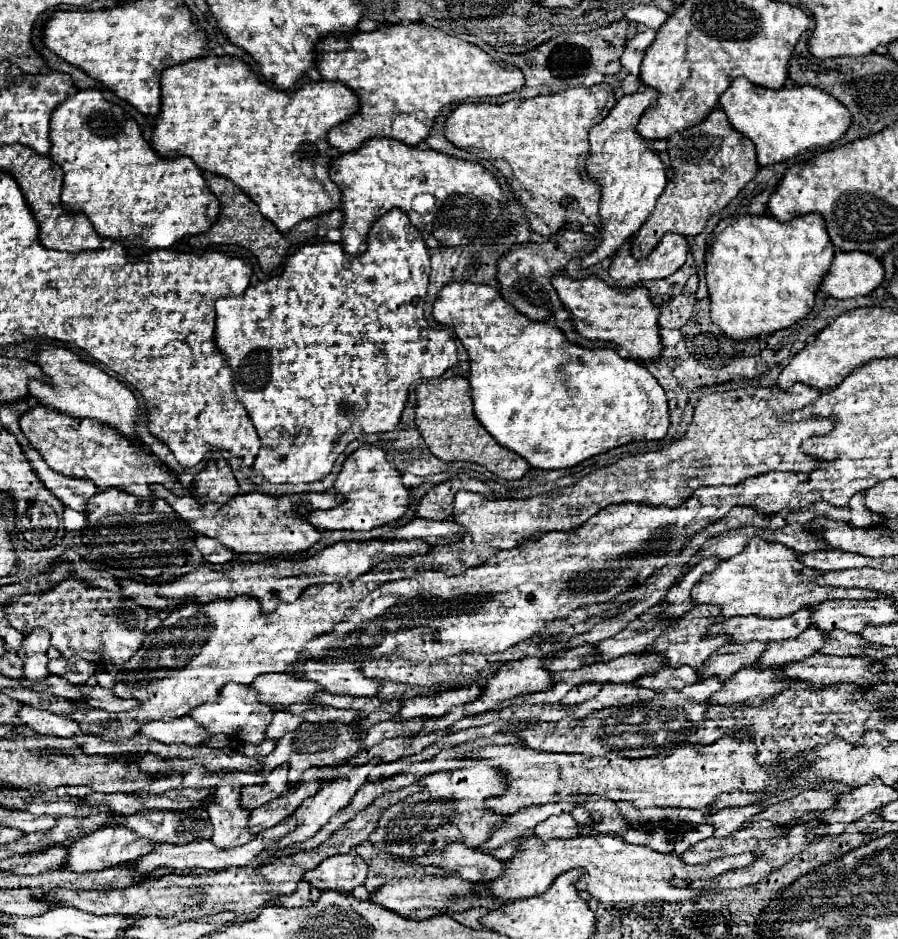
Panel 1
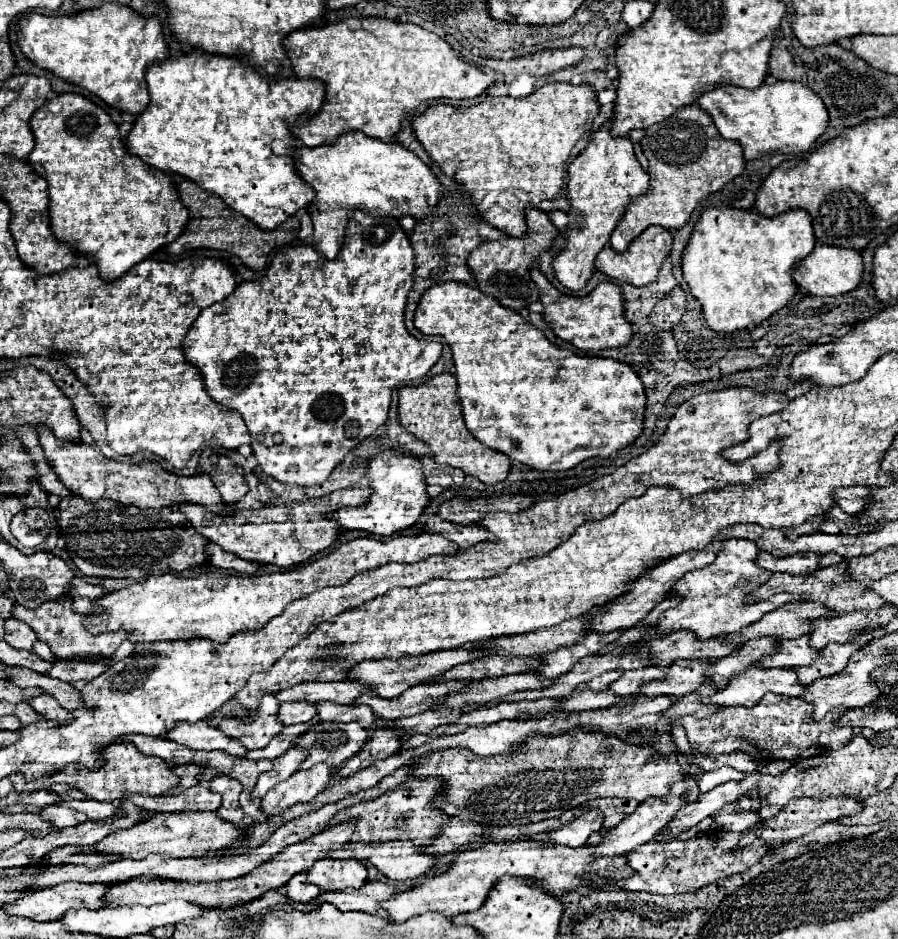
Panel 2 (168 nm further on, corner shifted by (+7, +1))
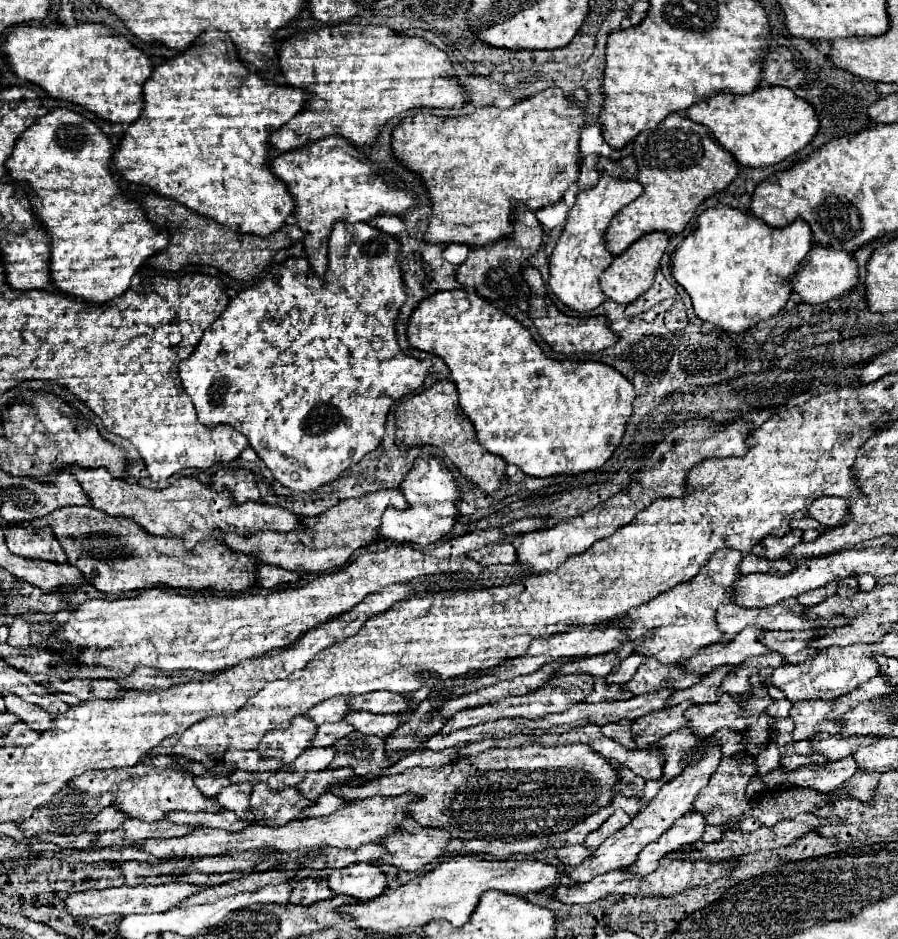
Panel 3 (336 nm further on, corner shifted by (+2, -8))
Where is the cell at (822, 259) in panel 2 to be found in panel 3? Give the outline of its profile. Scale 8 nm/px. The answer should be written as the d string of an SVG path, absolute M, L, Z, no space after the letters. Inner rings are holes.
M814 245L810 249L808 257L804 259L804 263L800 265L800 269L796 271L796 275L792 279L792 289L800 295L800 299L804 303L818 305L818 303L826 303L830 299L842 297L844 293L852 291L856 287L856 283L858 283L858 265L850 253Z

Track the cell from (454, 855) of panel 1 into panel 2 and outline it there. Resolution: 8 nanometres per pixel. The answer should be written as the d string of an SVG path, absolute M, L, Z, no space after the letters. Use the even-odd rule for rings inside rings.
M413 842L347 844L341 850L351 850L351 858L369 860L389 880L413 880L435 868L435 858L417 852Z

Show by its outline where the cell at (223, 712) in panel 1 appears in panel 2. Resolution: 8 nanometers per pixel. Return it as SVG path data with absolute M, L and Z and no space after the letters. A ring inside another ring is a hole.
M263 696L259 706L261 712L257 712L251 724L241 724L241 720L221 720L221 726L217 728L231 738L247 738L241 740L247 750L265 748L271 738L283 730L283 722L277 718L279 706L281 702L275 696Z

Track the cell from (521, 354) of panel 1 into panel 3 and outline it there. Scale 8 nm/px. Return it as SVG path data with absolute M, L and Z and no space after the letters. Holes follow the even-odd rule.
M464 289L424 299L408 323L410 345L442 357L458 387L462 411L474 423L484 449L532 477L578 475L600 469L622 443L632 415L634 387L622 373L596 361L556 361L544 355L530 331L486 299Z

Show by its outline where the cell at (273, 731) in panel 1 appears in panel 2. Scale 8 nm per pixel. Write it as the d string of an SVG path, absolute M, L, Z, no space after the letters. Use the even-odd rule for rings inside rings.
M297 700L297 702L281 704L281 720L285 720L285 726L309 722L315 714L317 714L317 706L313 702Z

